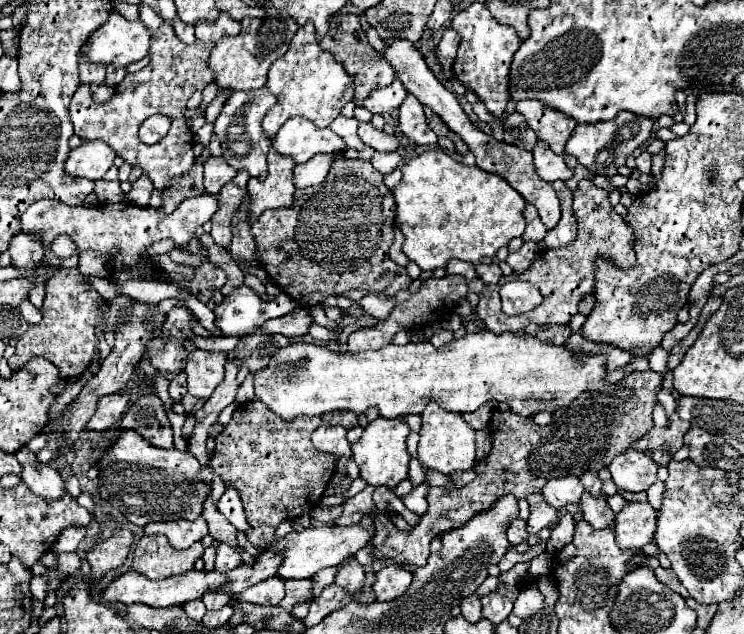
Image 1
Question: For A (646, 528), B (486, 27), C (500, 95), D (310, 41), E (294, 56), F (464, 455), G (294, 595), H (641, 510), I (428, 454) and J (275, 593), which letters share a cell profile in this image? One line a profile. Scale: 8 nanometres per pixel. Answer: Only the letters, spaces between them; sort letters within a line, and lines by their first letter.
A H
B C
D E
F I
G
J

